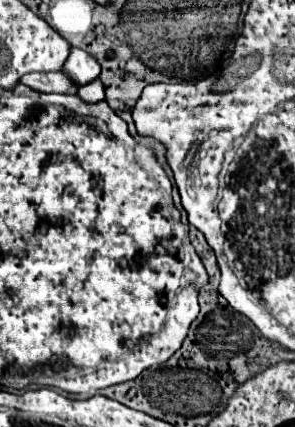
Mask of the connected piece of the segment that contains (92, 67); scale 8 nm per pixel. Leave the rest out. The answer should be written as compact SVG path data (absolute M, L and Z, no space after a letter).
M73 47L61 71L65 71L75 83L85 85L85 83L89 83L89 81L99 77L101 67L99 67L99 63L89 53Z

